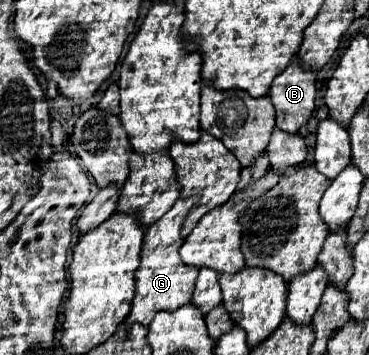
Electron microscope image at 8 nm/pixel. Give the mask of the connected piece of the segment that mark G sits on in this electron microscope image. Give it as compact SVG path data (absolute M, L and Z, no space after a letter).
M199 194L189 196L189 198L179 198L171 206L169 212L165 212L157 222L147 226L145 242L143 242L143 250L141 250L141 266L137 268L137 274L135 274L135 286L137 286L135 288L135 298L133 298L133 304L131 304L131 312L127 316L129 326L135 324L135 322L139 322L143 326L149 326L155 312L175 310L175 308L191 302L199 268L183 264L183 260L179 258L179 248L183 244L181 228L183 228L185 216L197 200L199 200Z

